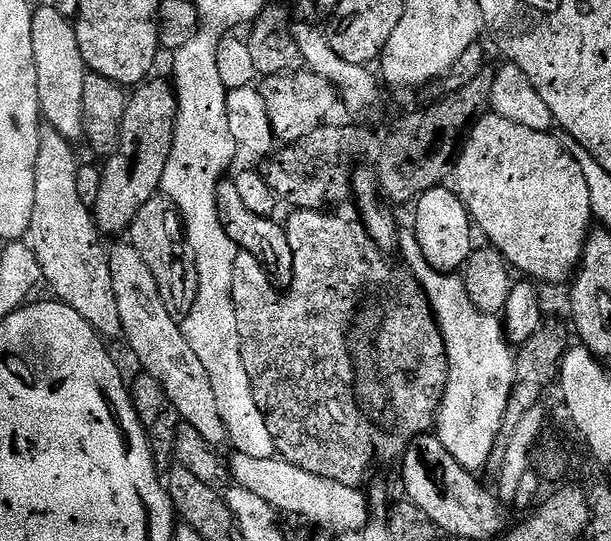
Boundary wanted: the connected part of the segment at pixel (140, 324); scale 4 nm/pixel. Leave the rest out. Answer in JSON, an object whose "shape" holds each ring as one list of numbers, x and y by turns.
{"shape":[[131,243,111,245,108,248,110,282,114,286,114,298,118,302,118,318,122,322,123,339,128,340,128,348,136,355,136,360,143,371,150,373,166,390,166,398,174,406,181,421,198,430,206,442,213,446,229,443,226,422,218,414,218,398,214,398,214,386,198,362,198,354,190,350,186,342,183,327,170,314,166,314,166,302,158,294,158,282,150,274,150,266,142,262,142,254]]}

